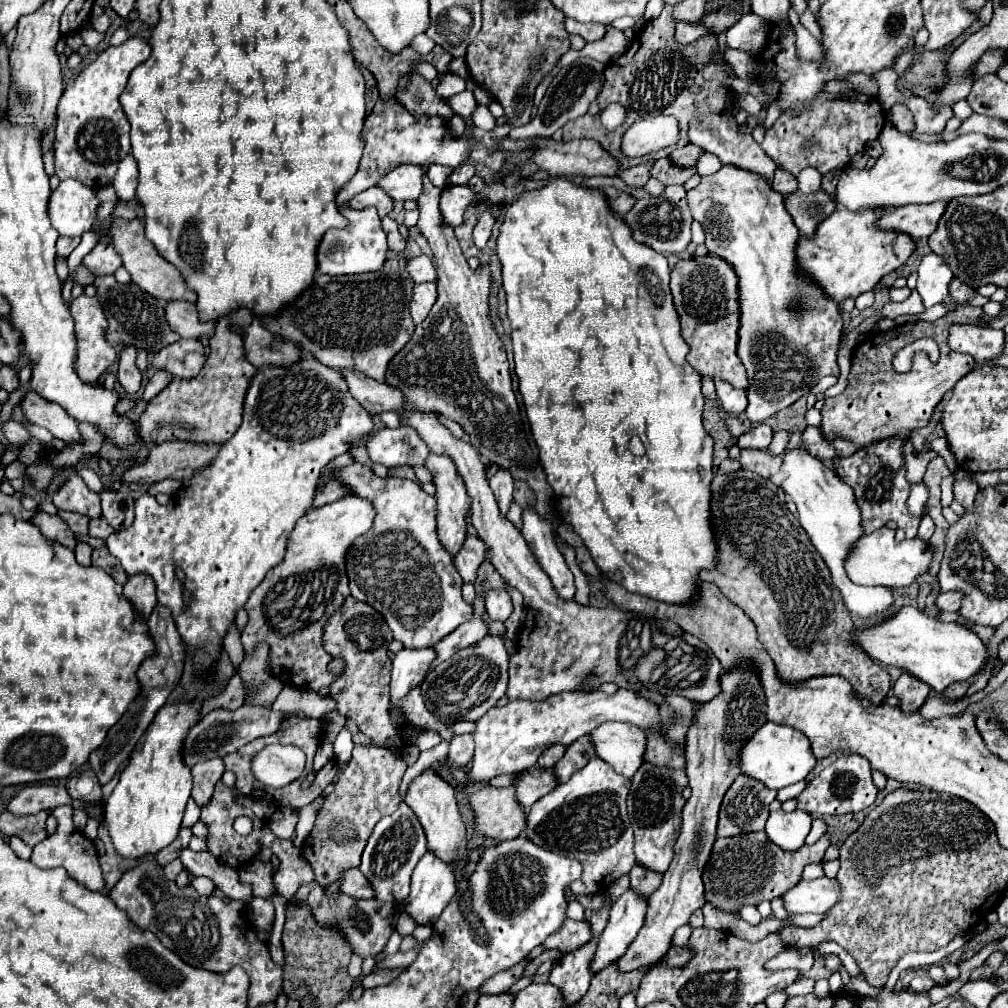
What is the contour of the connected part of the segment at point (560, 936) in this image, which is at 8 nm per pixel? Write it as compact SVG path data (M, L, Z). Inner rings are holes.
M566 918L564 926L546 938L542 944L546 950L560 950L560 952L572 952L580 946L584 946L592 938L592 930L588 930L588 920L572 920Z

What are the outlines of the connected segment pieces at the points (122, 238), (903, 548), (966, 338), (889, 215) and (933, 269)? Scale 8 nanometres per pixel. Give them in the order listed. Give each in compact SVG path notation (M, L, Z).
M134 218L132 222L116 222L116 224L112 224L112 230L108 230L108 238L110 238L110 244L114 246L114 250L122 256L122 266L130 272L132 282L138 284L142 290L146 290L154 298L162 298L162 300L196 302L196 294L186 288L184 278L180 276L180 272L156 252L152 242L146 240L144 222L140 218Z
M880 528L872 534L862 536L856 542L854 550L850 552L850 556L846 560L846 572L848 572L848 578L856 584L902 588L902 586L910 586L912 582L916 582L918 576L930 572L934 554L936 554L936 546L928 540L922 540L916 536L912 540L906 538L904 542L896 542L894 530Z
M952 324L948 344L952 350L974 356L978 364L994 362L1004 350L1004 332L994 328L978 328L978 326L960 326Z
M946 200L932 204L908 204L900 210L890 210L876 220L876 226L886 232L902 232L914 240L928 238L946 210Z
M934 252L924 256L918 266L918 276L920 278L918 278L916 290L920 292L924 306L930 308L934 304L944 302L944 298L950 294L948 286L954 278L954 274L948 268L948 264L944 262L944 258Z

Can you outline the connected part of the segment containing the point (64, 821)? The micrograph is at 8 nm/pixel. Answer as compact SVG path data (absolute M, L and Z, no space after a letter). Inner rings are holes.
M70 804L66 806L58 806L54 808L54 814L56 814L56 820L58 820L58 830L54 836L48 836L44 842L36 844L32 848L32 858L30 862L34 866L40 866L40 868L64 868L74 880L78 880L82 886L86 886L88 890L104 890L104 878L102 878L102 870L100 870L100 864L98 864L98 854L96 854L96 848L92 844L92 840L88 840L86 836L82 836L80 830L74 832L74 826L72 826L72 812L74 808Z

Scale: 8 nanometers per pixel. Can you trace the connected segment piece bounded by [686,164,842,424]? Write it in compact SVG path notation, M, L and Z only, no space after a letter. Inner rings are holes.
M722 166L716 174L702 176L702 184L688 190L688 206L694 220L706 230L706 248L710 254L726 258L740 278L740 342L738 356L748 370L748 408L746 416L752 424L764 422L778 410L794 404L806 394L822 376L838 376L838 342L842 336L842 318L838 304L826 298L816 284L800 278L796 272L796 230L786 206L784 196L772 190L770 182L756 172L740 170L738 166Z

